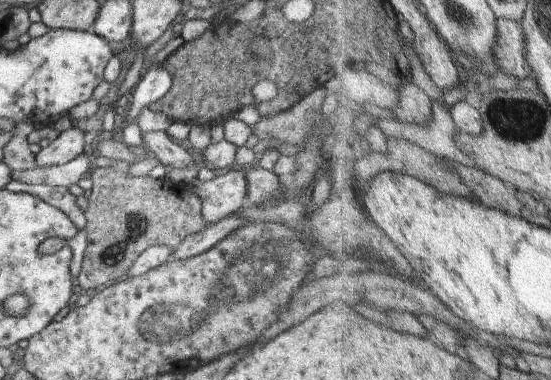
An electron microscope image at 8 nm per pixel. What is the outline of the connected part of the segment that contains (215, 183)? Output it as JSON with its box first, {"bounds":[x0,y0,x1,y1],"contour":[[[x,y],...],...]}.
{"bounds":[189,167,247,224],"contour":[[[237,167],[210,180],[193,179],[189,187],[201,202],[200,216],[205,224],[223,219],[247,204],[246,181]]]}

